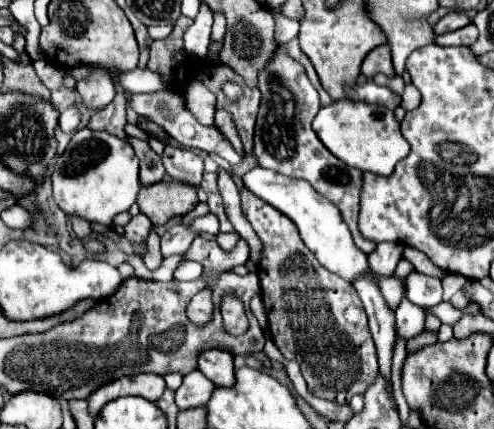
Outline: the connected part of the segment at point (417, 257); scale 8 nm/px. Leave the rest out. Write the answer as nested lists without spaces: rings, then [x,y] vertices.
[[[405,246],[403,258],[407,258],[415,266],[415,270],[421,272],[421,274],[429,274],[429,276],[437,276],[437,278],[443,278],[445,276],[445,272],[441,272],[441,268],[433,266],[429,262],[429,258],[423,252],[419,252],[417,248],[413,248],[413,246]]]

